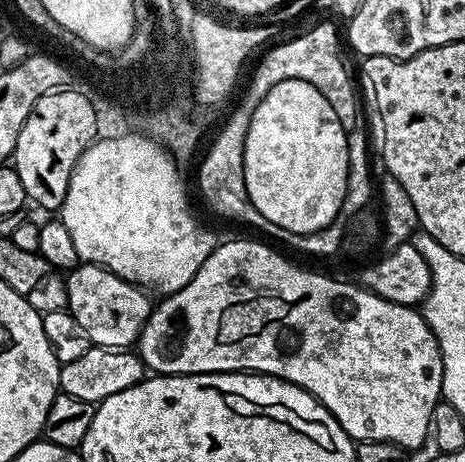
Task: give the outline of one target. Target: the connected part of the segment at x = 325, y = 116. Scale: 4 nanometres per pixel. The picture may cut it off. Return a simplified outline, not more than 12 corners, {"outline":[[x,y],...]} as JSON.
{"outline":[[301,79],[252,108],[247,200],[317,234],[349,179],[348,130]]}

